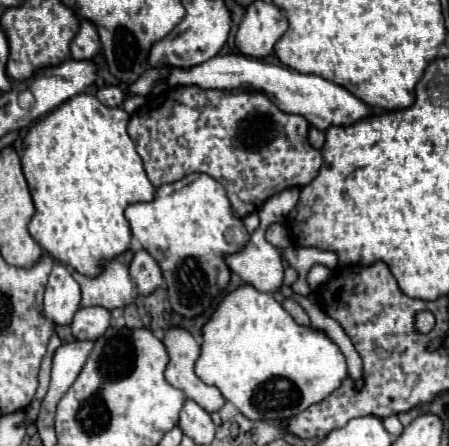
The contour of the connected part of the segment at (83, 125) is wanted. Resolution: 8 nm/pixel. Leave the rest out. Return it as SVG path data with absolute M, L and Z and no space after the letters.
M79 93L39 119L23 139L21 167L35 203L29 233L49 255L71 265L83 275L95 277L101 271L103 261L109 261L129 249L131 231L123 211L127 205L151 201L155 195L155 187L147 179L143 161L127 133L127 123L129 113L123 107L105 107L95 95Z

